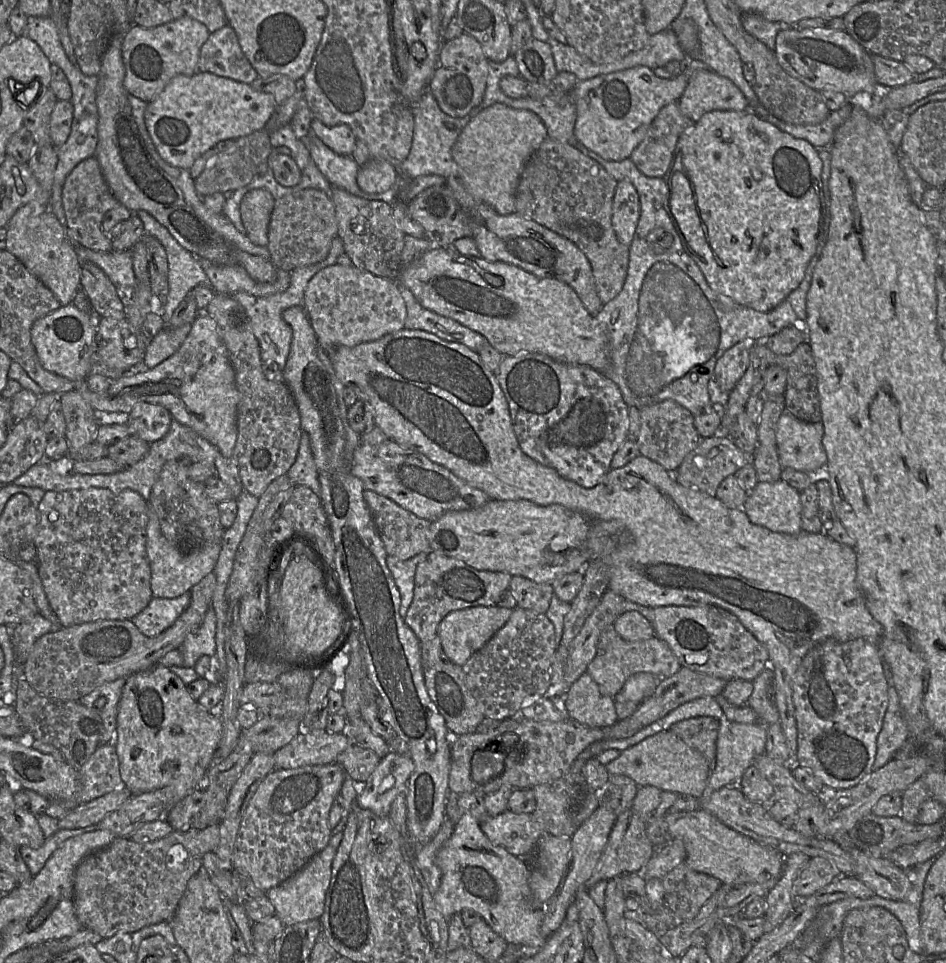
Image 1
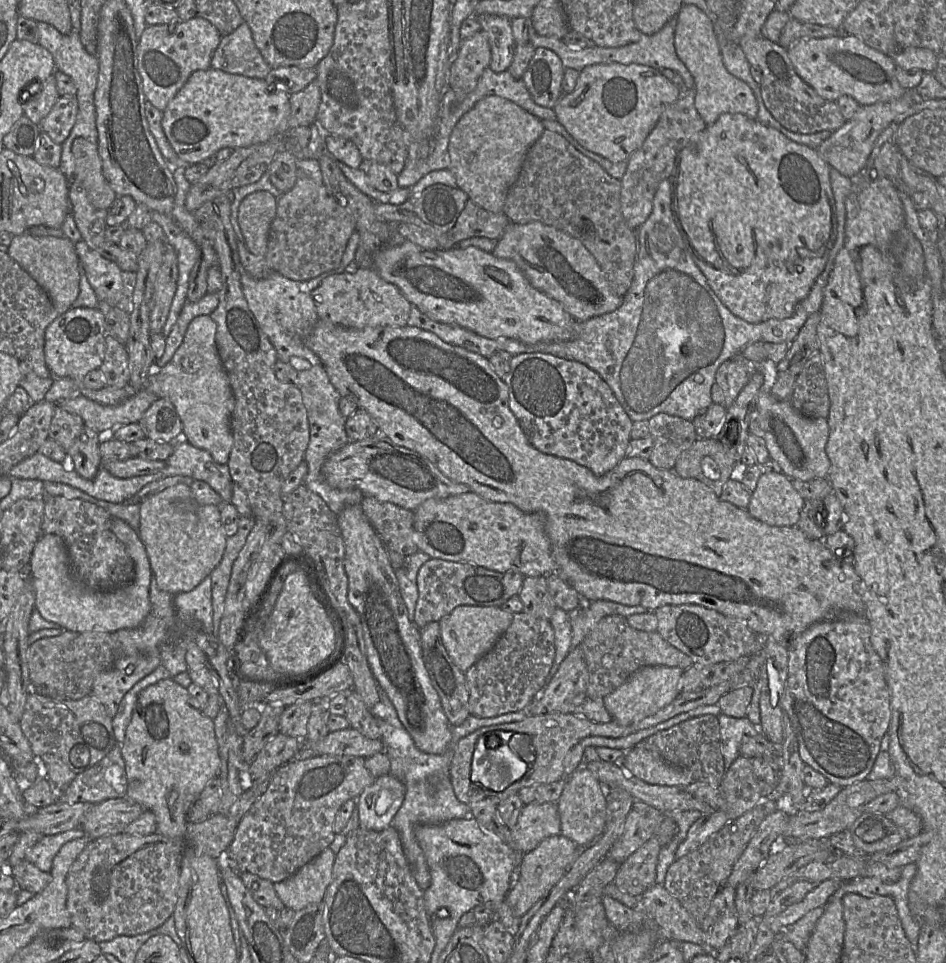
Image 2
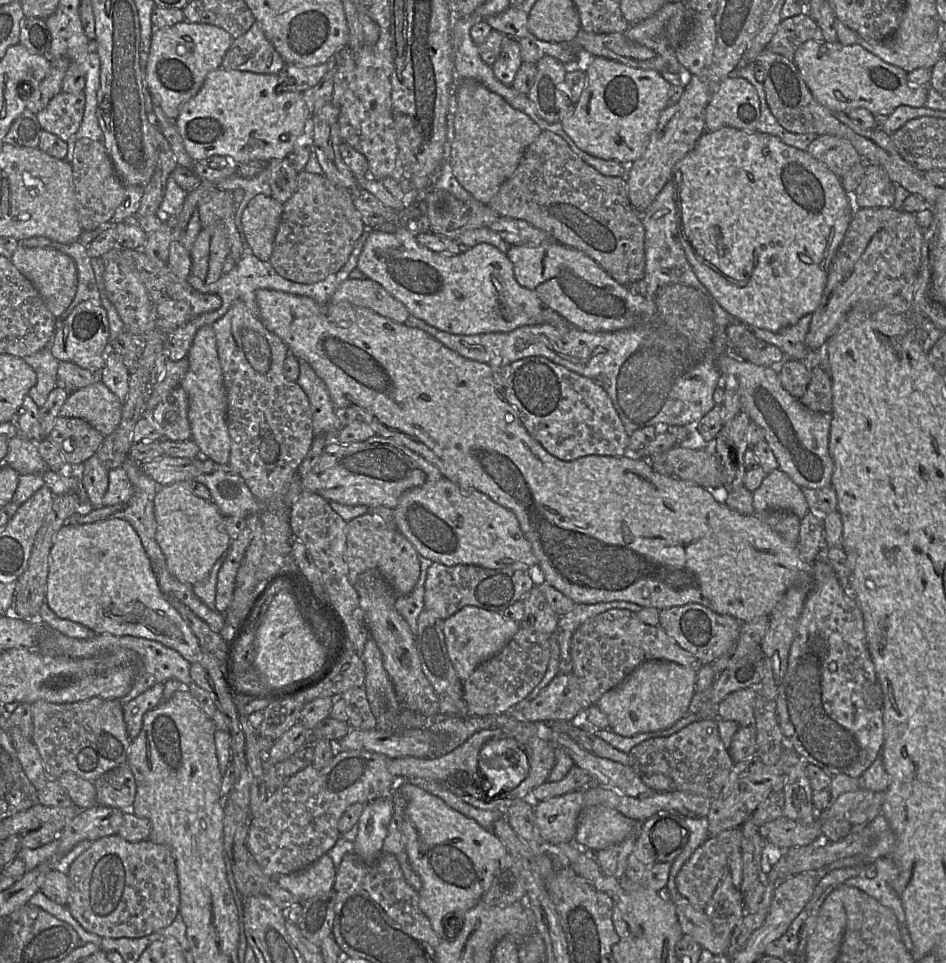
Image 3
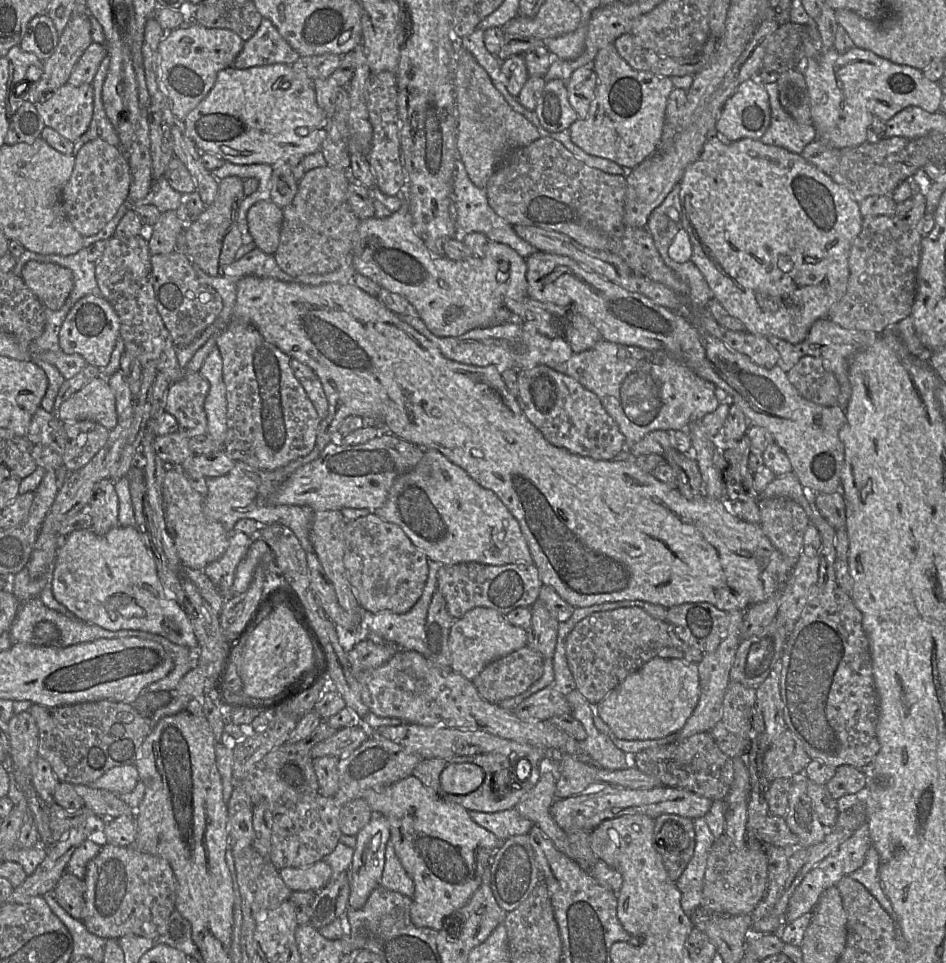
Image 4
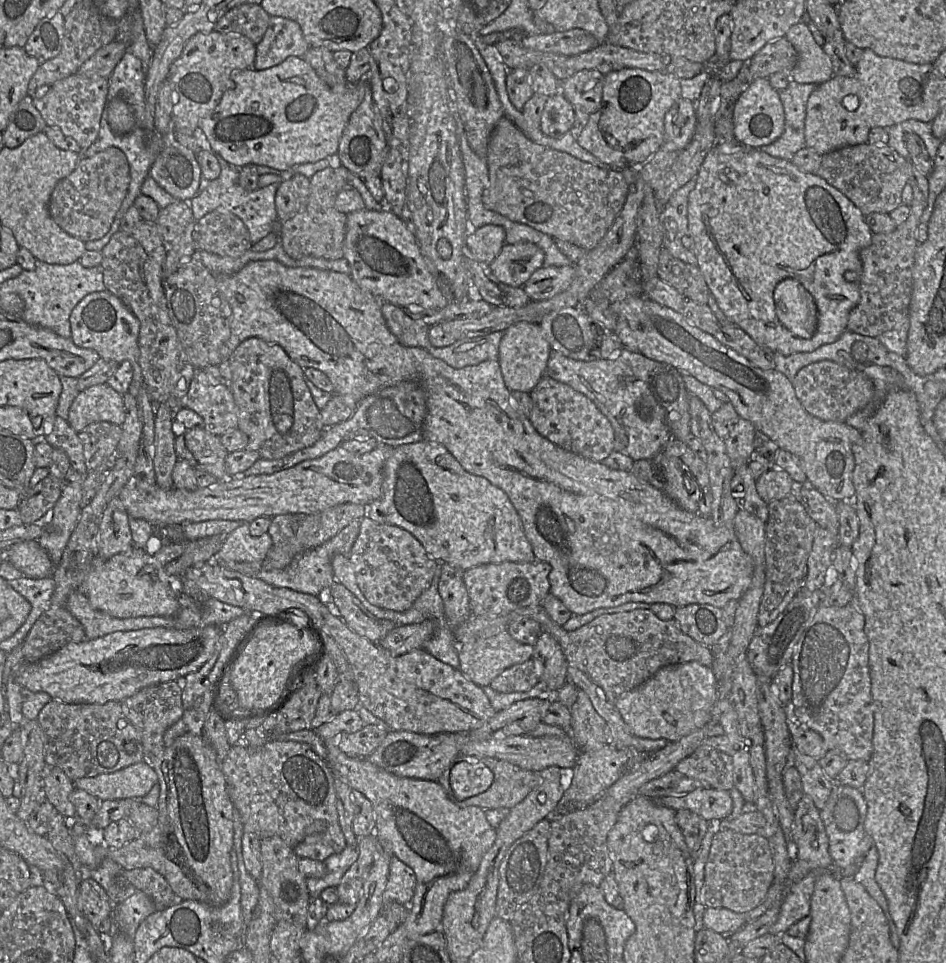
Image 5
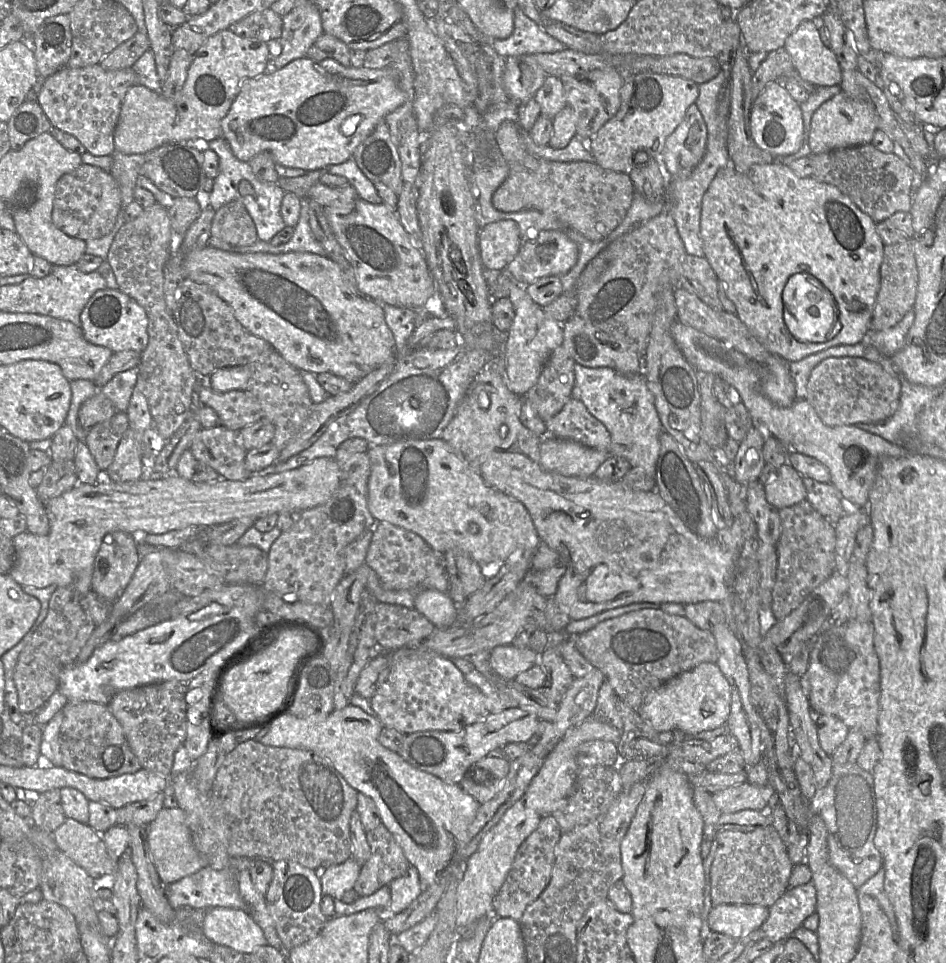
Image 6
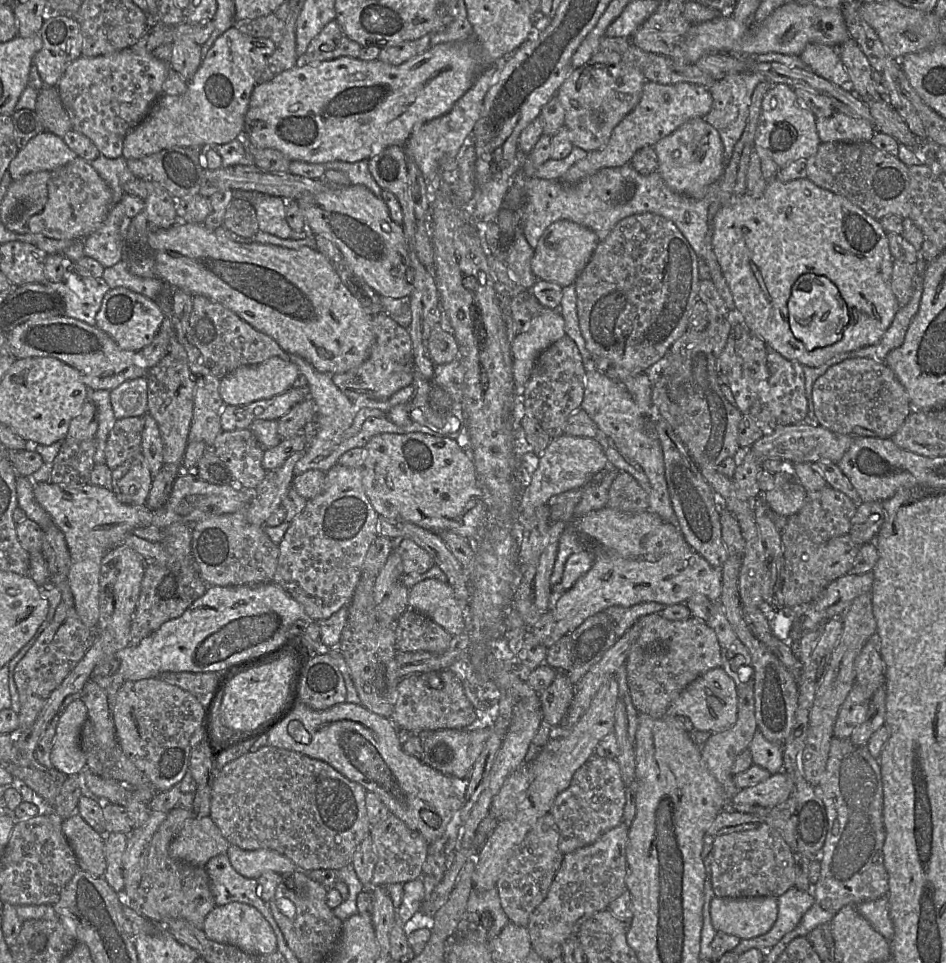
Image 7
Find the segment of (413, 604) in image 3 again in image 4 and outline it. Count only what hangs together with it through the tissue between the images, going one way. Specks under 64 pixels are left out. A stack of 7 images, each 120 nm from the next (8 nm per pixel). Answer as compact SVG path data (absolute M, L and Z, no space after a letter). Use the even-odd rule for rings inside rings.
M428 559L429 573L422 595L409 612L404 614L396 614L389 610L384 610L372 613L361 608L362 632L365 629L382 637L386 643L395 645L399 650L412 650L424 655L424 657L428 657L425 624L430 602L434 592L437 590L437 572L442 565L442 563L437 563Z

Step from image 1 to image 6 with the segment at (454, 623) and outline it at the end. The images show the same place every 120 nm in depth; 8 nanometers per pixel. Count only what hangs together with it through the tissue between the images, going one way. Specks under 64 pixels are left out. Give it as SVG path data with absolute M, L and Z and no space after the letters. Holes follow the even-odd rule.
M514 644L501 645L489 652L490 665L505 679L514 679L518 674L538 664L538 654L527 648L518 648Z

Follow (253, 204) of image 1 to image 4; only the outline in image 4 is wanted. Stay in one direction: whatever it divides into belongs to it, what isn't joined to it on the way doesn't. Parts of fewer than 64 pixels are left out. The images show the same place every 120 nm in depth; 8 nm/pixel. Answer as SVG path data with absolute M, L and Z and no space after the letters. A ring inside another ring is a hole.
M271 200L259 201L249 209L247 222L256 247L274 255L280 241L283 209Z

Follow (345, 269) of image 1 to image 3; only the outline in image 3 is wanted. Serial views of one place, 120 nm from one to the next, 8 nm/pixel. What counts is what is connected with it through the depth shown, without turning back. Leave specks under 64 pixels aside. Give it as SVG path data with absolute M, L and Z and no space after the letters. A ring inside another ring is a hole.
M348 278L330 298L330 303L349 303L364 307L396 323L403 324L410 316L405 305L388 293L379 283L364 279Z

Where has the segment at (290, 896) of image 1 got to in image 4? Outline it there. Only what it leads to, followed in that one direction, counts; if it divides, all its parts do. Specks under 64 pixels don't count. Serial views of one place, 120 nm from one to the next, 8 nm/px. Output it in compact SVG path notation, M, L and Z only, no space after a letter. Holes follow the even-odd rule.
M325 860L302 867L281 869L280 876L291 891L318 892L331 881L332 868Z

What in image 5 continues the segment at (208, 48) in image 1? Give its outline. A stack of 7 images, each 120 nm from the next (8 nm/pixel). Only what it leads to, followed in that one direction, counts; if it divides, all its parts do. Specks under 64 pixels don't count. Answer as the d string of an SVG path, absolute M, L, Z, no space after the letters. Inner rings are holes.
M271 16L262 40L256 44L253 68L265 70L282 63L290 56L303 57L310 48L297 22Z

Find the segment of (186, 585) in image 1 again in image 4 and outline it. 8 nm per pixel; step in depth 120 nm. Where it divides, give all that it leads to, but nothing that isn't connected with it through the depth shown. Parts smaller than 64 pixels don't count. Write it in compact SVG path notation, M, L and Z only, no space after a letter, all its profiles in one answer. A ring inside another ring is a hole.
M167 465L163 481L163 499L183 566L203 570L208 564L219 559L229 546L229 532L221 523L205 517L205 498L192 487L188 475L180 468Z

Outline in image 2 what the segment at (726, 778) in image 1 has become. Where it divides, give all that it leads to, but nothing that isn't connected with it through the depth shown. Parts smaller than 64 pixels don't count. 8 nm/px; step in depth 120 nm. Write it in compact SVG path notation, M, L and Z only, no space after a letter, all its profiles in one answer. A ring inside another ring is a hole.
M720 714L718 716L722 739L722 754L726 770L740 754L740 744L744 736L756 735L760 730L748 717L736 718Z

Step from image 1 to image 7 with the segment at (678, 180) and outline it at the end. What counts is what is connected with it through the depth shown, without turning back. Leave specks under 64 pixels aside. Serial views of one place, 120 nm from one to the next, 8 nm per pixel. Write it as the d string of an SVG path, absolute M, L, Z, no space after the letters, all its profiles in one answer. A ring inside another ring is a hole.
M807 177L788 182L775 178L768 184L761 198L756 199L746 193L723 206L713 220L712 244L732 294L737 319L750 333L760 337L781 356L802 366L819 367L836 355L878 343L900 309L891 287L894 258L889 249L887 232L880 221L865 213L846 197L817 186Z

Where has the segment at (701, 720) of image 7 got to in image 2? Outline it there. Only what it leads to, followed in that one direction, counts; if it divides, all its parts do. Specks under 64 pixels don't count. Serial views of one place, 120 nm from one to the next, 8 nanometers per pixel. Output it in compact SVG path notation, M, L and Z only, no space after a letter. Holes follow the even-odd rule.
M644 666L632 673L611 694L603 698L605 708L612 719L621 725L629 725L655 714L669 705L679 694L679 680L684 670L669 666Z

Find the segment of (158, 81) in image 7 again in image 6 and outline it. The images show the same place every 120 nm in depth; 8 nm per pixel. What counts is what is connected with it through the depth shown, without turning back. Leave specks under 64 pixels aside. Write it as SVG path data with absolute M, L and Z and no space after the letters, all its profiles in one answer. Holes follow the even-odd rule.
M99 64L83 68L65 67L42 81L37 101L53 127L75 136L93 155L107 156L115 151L114 131L122 102L128 90L138 85L138 76L132 67L120 70L105 70Z

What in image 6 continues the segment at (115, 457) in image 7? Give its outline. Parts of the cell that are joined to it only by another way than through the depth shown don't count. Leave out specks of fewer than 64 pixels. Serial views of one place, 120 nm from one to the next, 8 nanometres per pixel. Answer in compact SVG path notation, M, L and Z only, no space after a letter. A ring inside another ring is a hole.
M125 412L117 413L112 418L87 430L84 443L102 472L112 464L120 441L129 428L129 419Z

